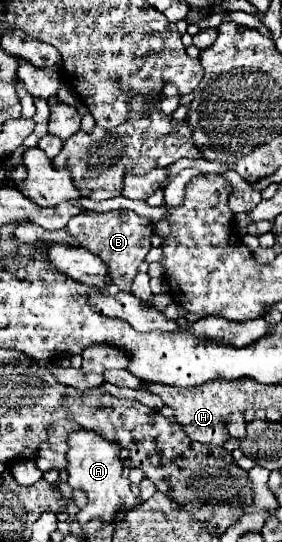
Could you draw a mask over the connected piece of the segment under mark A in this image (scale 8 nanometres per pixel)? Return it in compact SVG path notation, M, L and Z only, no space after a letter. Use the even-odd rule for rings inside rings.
M85 429L71 433L67 439L69 439L69 453L67 453L69 487L73 491L79 489L87 495L87 505L79 509L75 521L81 525L91 519L101 519L103 523L113 521L123 505L137 501L137 495L133 495L131 491L131 481L121 475L123 461L119 459L119 447L115 443L101 439L99 433Z

